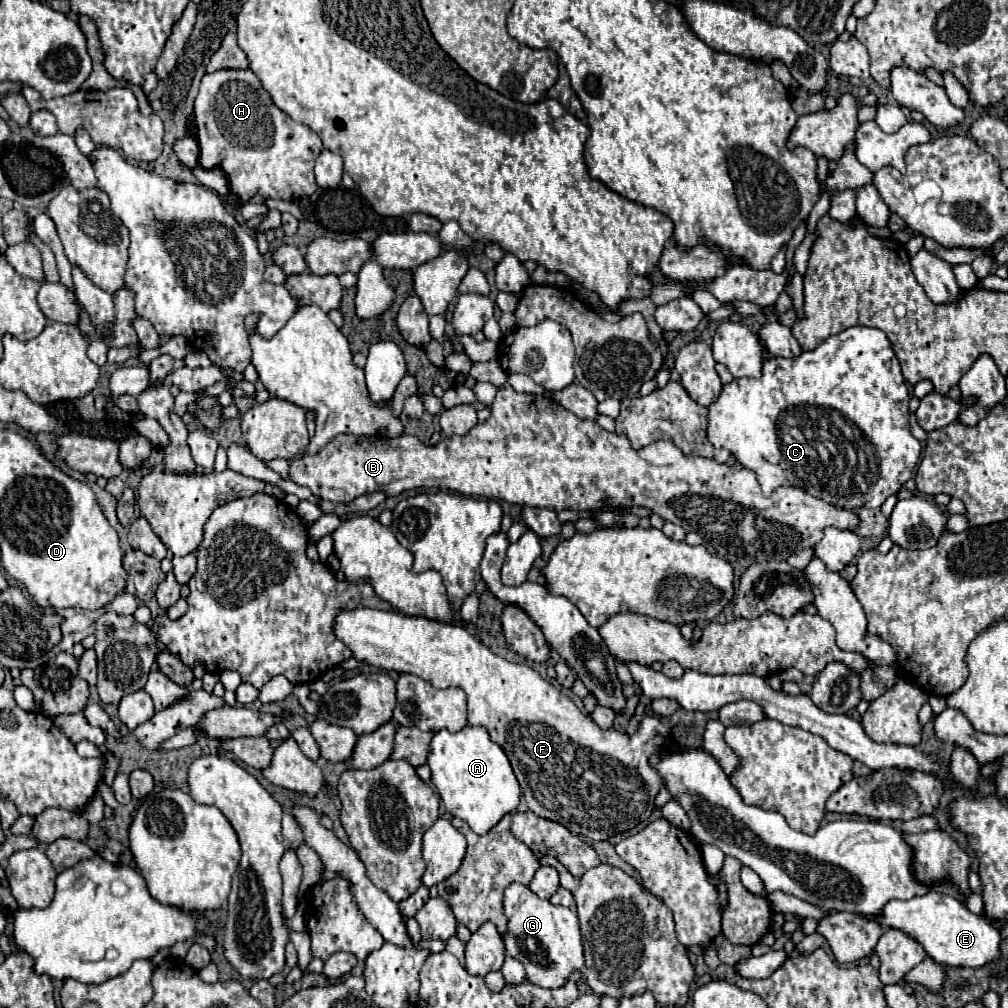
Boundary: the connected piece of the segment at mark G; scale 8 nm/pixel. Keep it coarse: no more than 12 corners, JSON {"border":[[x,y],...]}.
{"border":[[504,888],[506,956],[558,988],[584,966],[574,910]]}

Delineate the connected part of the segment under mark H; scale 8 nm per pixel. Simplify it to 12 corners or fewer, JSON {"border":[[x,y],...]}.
{"border":[[244,70],[206,74],[198,164],[248,202],[310,196],[322,140]]}

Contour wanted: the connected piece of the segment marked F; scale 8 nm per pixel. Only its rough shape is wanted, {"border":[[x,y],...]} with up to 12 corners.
{"border":[[356,608],[358,660],[462,688],[528,808],[590,840],[650,818],[658,716],[602,730],[460,624]]}

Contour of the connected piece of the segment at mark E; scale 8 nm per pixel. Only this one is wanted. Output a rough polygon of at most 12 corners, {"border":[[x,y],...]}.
{"border":[[928,890],[870,920],[902,930],[942,966],[998,958],[1000,932]]}

